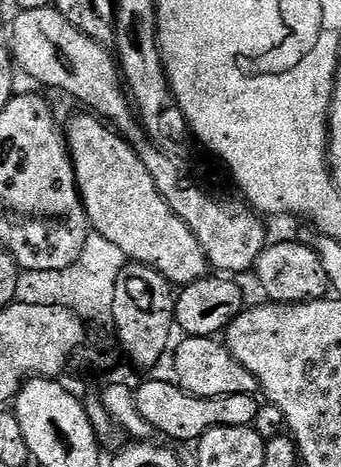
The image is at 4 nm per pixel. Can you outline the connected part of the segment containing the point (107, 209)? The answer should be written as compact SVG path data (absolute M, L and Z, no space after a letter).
M86 111L71 119L70 126L65 126L64 136L91 230L104 235L109 242L116 243L131 262L146 265L164 274L175 287L191 285L196 279L207 276L208 262L200 243L196 243L196 235L192 235L184 219L180 219L180 215L176 215L176 211L164 203L160 191L156 191L156 183L152 183L152 175L148 175L148 167L140 163L140 155L136 155L125 137L115 132L101 117Z

